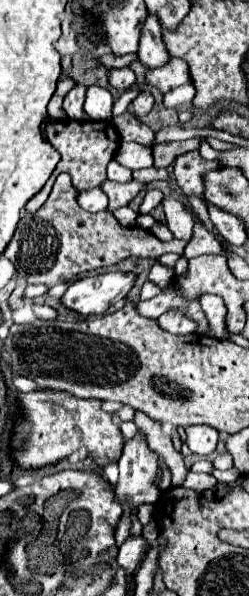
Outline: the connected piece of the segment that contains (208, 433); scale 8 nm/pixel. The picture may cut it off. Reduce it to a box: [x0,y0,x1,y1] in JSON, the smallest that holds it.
[185,426,219,456]

